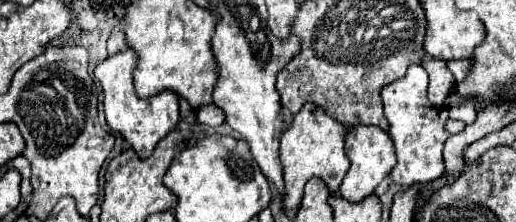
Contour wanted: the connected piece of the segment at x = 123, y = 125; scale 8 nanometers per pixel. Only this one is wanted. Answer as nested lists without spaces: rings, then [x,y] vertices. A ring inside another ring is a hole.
[[[126,49],[102,61],[96,67],[94,75],[100,81],[104,91],[104,115],[110,129],[118,131],[130,143],[130,147],[136,151],[140,159],[146,159],[154,151],[156,143],[164,139],[172,129],[176,129],[180,121],[180,109],[178,109],[178,95],[172,95],[170,91],[168,93],[164,91],[150,99],[136,97],[134,81],[132,81],[134,67],[136,67],[136,55],[130,49]]]

